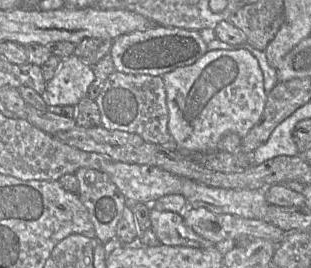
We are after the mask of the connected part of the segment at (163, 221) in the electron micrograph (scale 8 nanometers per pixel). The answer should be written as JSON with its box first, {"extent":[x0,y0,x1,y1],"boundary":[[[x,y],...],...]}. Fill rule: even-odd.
{"extent":[150,209,214,248],"boundary":[[[150,209],[151,228],[160,243],[168,246],[184,246],[193,248],[208,248],[214,243],[202,238],[186,225],[179,213]]]}

